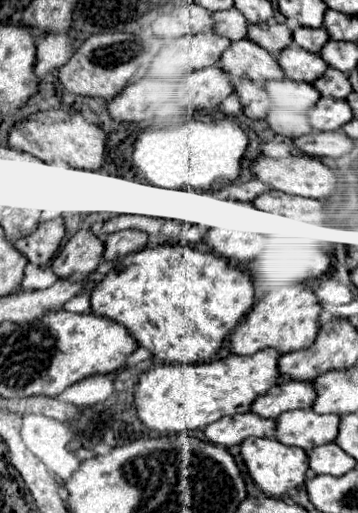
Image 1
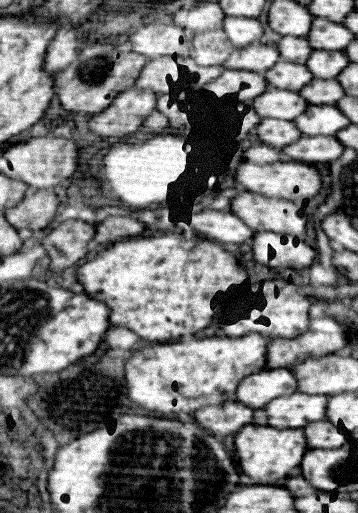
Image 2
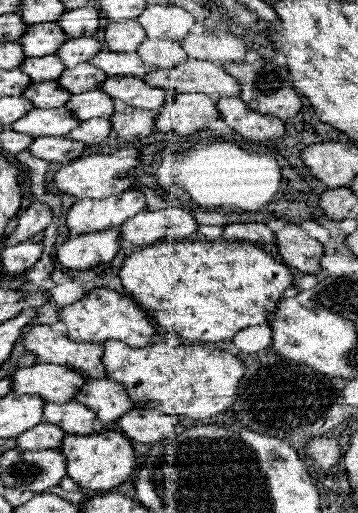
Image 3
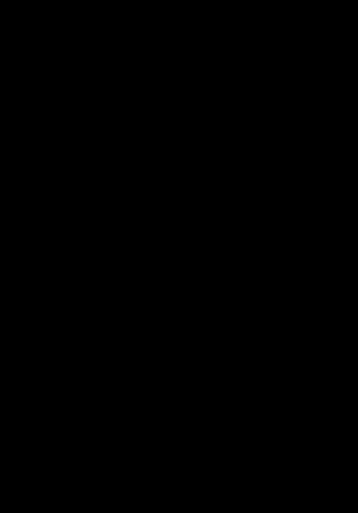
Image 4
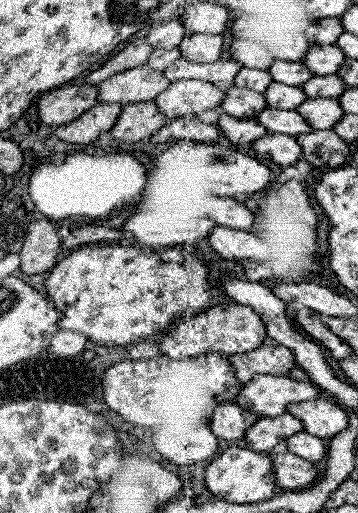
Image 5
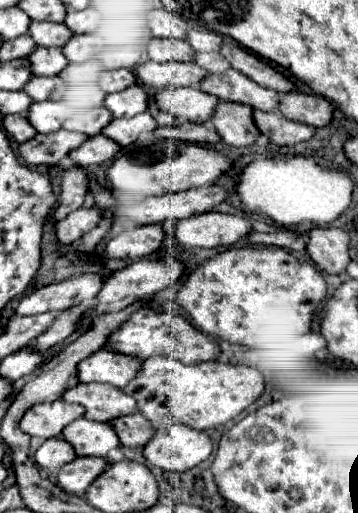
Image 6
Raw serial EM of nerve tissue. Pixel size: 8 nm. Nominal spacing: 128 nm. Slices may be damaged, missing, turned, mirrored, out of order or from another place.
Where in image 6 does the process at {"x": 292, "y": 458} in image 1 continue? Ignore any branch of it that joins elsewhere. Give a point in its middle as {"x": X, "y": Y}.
{"x": 126, "y": 487}

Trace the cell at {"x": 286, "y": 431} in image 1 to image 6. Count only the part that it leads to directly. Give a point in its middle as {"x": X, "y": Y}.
{"x": 94, "y": 440}

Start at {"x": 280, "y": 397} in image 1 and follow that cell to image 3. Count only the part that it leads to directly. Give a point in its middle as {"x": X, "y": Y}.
{"x": 106, "y": 398}

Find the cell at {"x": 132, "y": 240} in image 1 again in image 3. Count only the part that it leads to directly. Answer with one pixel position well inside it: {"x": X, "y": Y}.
{"x": 259, "y": 233}

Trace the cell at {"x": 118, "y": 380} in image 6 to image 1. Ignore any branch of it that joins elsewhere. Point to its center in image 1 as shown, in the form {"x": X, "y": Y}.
{"x": 336, "y": 346}

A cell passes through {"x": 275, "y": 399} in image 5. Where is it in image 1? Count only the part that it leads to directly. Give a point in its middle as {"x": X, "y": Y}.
{"x": 355, "y": 390}

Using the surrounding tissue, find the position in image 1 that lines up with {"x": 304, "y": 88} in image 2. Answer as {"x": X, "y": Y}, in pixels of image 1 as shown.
{"x": 305, "y": 81}

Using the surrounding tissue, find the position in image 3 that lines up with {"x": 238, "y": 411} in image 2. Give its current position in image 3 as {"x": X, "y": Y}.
{"x": 119, "y": 411}

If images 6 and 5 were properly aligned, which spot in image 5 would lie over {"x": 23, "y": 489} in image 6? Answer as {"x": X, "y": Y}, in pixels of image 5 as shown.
{"x": 334, "y": 489}

